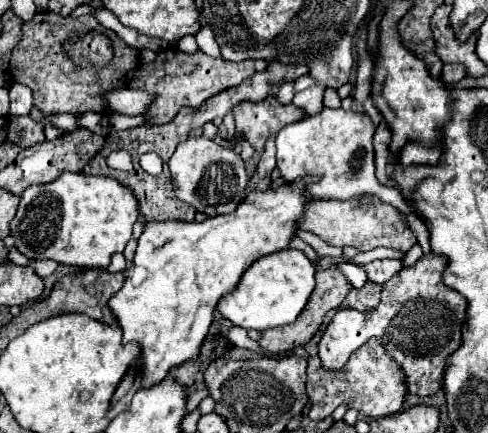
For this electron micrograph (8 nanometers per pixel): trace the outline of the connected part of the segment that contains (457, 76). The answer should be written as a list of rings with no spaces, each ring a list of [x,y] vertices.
[[[445,64],[442,69],[441,79],[445,83],[459,82],[466,77],[466,71],[461,64]]]

